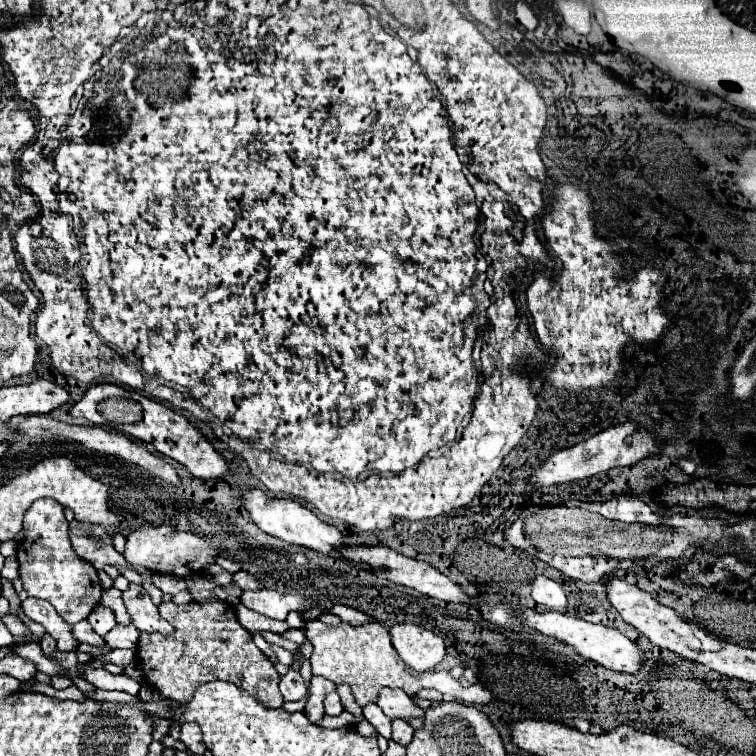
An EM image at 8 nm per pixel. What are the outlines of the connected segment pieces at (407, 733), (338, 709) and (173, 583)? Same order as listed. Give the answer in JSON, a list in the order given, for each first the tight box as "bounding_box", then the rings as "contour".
[{"bounding_box":[392,719,414,745],"contour":[[[400,719],[392,721],[392,739],[396,743],[408,745],[412,741],[412,737],[414,737],[414,729],[406,721],[400,721]]]},{"bounding_box":[324,693,342,715],"contour":[[[330,693],[326,699],[324,699],[324,713],[326,715],[340,715],[342,713],[342,703],[340,703],[340,697],[336,693]]]},{"bounding_box":[152,573,187,596],"contour":[[[157,573],[157,577],[152,575],[152,580],[163,593],[172,596],[187,589],[184,579],[175,575]]]}]

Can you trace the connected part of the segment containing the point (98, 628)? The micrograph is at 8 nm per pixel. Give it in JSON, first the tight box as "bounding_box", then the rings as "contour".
{"bounding_box":[88,605,116,637],"contour":[[[96,605],[96,607],[92,609],[92,613],[88,615],[88,621],[90,621],[92,629],[94,629],[98,635],[102,635],[102,637],[116,625],[114,613],[112,613],[108,607],[104,607],[104,605]]]}

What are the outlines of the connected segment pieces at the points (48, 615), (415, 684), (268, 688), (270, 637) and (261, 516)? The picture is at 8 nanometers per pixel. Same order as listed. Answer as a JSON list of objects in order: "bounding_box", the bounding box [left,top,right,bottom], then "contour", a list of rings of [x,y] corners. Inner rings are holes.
[{"bounding_box":[22,597,78,651],"contour":[[[28,597],[22,603],[22,609],[32,621],[40,623],[46,629],[46,633],[50,633],[56,639],[58,651],[76,651],[78,641],[72,635],[72,625],[68,625],[48,601]]]},{"bounding_box":[310,621,494,707],"contour":[[[310,621],[310,643],[314,647],[314,653],[310,657],[312,661],[312,673],[326,677],[334,683],[346,683],[350,685],[354,693],[354,701],[360,707],[366,707],[368,703],[376,703],[382,687],[392,689],[404,689],[410,697],[416,697],[420,689],[436,689],[444,697],[462,701],[462,703],[474,703],[474,705],[488,705],[494,701],[492,693],[484,689],[482,685],[472,685],[464,689],[460,681],[456,681],[448,671],[426,671],[416,673],[408,669],[408,665],[400,659],[396,649],[390,643],[390,633],[380,623],[370,623],[362,627],[352,627],[348,623],[340,623],[338,627],[326,625],[320,621]]]},{"bounding_box":[136,599,284,709],"contour":[[[208,599],[204,603],[176,605],[172,601],[162,602],[159,613],[168,623],[176,623],[176,631],[168,637],[158,633],[144,633],[139,636],[136,658],[142,665],[144,679],[148,685],[158,689],[166,699],[188,701],[194,689],[208,681],[230,681],[236,687],[252,693],[270,709],[280,709],[284,697],[278,689],[280,675],[264,653],[254,645],[252,633],[246,631],[238,619],[234,607],[220,599]]]},{"bounding_box":[261,631,299,653],"contour":[[[264,631],[264,633],[261,633],[261,635],[264,637],[264,639],[271,643],[275,644],[277,646],[280,646],[292,653],[296,653],[298,651],[299,646],[289,640],[283,639],[280,635]]]},{"bounding_box":[240,489,342,557],"contour":[[[244,489],[240,493],[240,499],[242,499],[242,507],[250,513],[256,527],[262,529],[264,533],[278,537],[292,545],[300,545],[300,547],[308,547],[308,549],[324,553],[324,555],[340,557],[340,551],[338,551],[342,547],[340,531],[334,525],[320,521],[310,509],[298,505],[292,499],[268,499],[266,493],[260,489]]]}]

